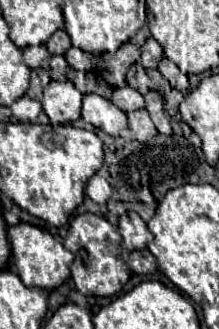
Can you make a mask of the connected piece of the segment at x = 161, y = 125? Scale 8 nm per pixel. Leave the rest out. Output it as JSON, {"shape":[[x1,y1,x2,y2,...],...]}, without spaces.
{"shape":[[149,91,149,93,145,95,145,103,147,103,145,109,149,111,149,115,151,115,157,131,163,133,163,135,171,135,171,133,173,133,173,131,171,131,171,123,169,123,169,119,167,119,165,111,163,111,163,97,161,97,157,91]]}

